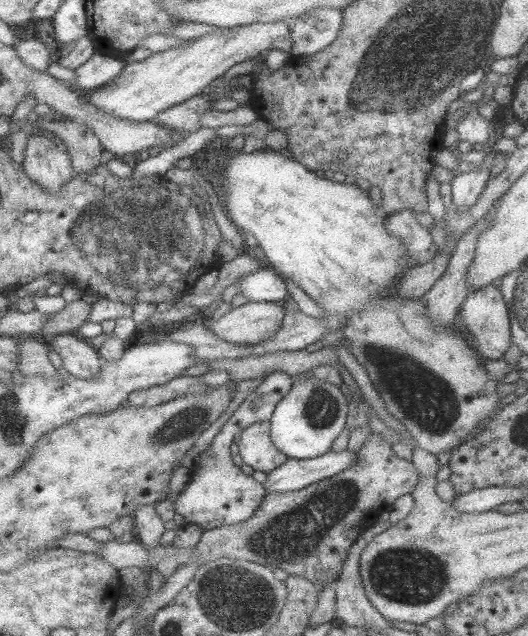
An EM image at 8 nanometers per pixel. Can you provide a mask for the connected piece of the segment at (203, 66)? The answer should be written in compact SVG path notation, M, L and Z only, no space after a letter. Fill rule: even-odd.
M287 19L278 23L236 26L234 28L225 28L223 32L207 34L204 38L186 41L178 48L154 53L142 62L128 63L120 76L117 76L111 83L104 85L102 88L90 91L86 98L99 110L116 118L127 118L136 122L154 121L159 114L166 112L169 108L182 104L204 92L206 86L210 86L216 78L224 76L235 64L255 59L270 50L280 50L288 53L288 55L291 55L290 59L292 59L296 55L294 55L292 48L293 32L290 23L291 21Z

